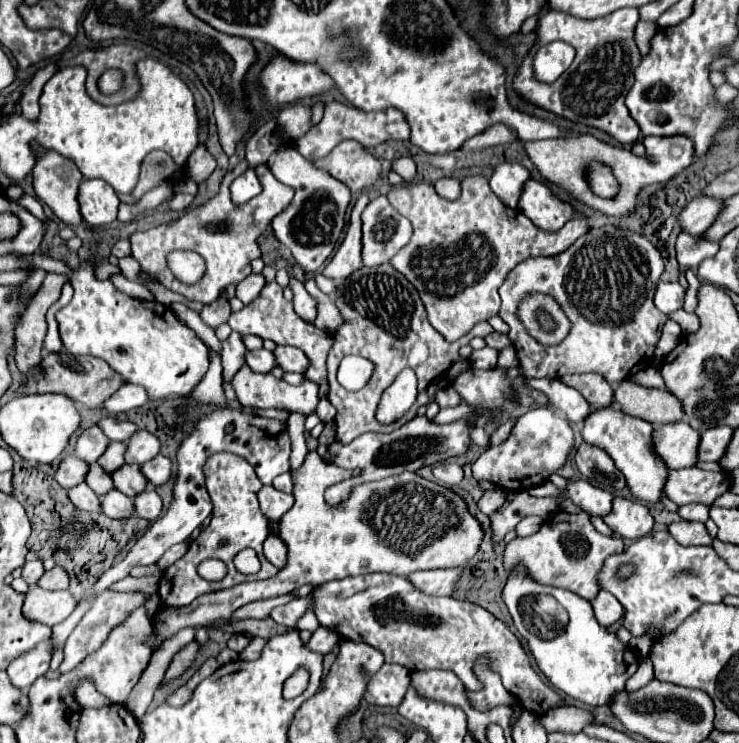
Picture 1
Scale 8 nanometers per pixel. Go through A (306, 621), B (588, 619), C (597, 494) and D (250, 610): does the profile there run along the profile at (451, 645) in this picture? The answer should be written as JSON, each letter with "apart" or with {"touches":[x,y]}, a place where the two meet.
{"A":{"touches":[313,613]},"B":{"touches":[558,691]},"C":"apart","D":{"touches":[282,604]}}

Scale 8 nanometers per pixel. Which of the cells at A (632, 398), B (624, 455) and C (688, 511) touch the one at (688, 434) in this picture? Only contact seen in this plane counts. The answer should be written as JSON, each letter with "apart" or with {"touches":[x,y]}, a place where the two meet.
{"A":{"touches":[668,423]},"B":{"touches":[655,450]},"C":"apart"}

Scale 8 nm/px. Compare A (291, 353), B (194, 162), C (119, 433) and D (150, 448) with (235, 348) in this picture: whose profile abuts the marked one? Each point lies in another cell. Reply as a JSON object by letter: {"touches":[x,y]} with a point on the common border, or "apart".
{"A":"apart","B":"apart","C":"apart","D":"apart"}

